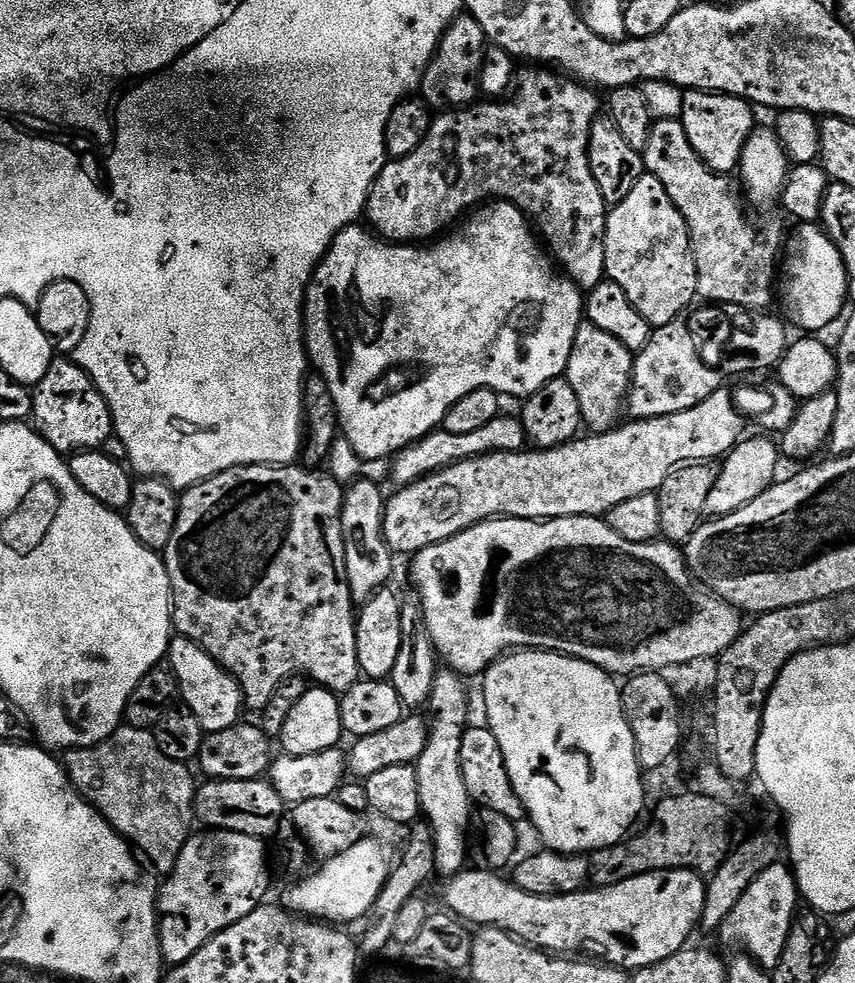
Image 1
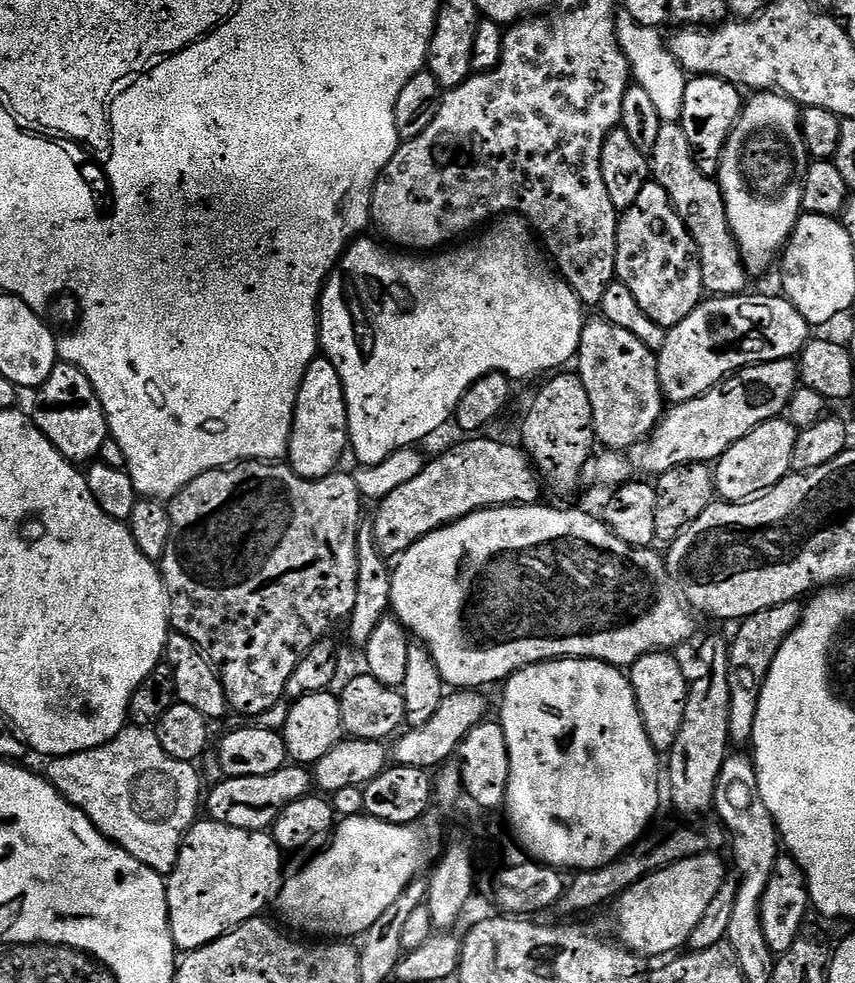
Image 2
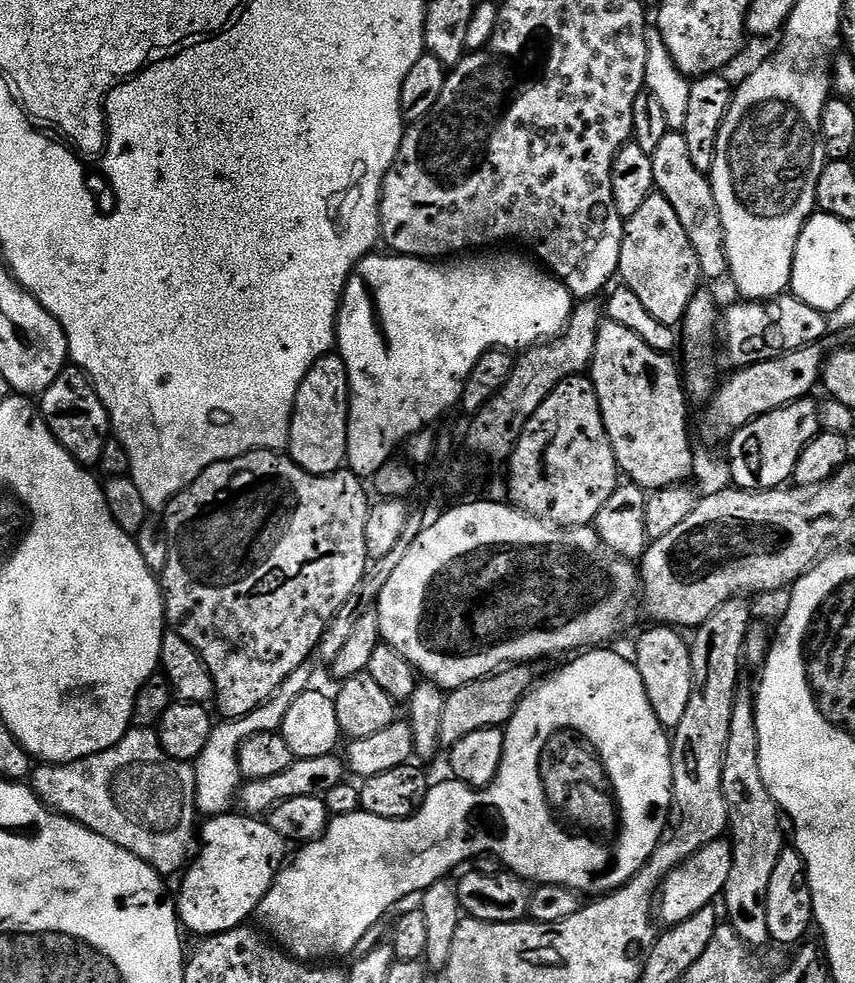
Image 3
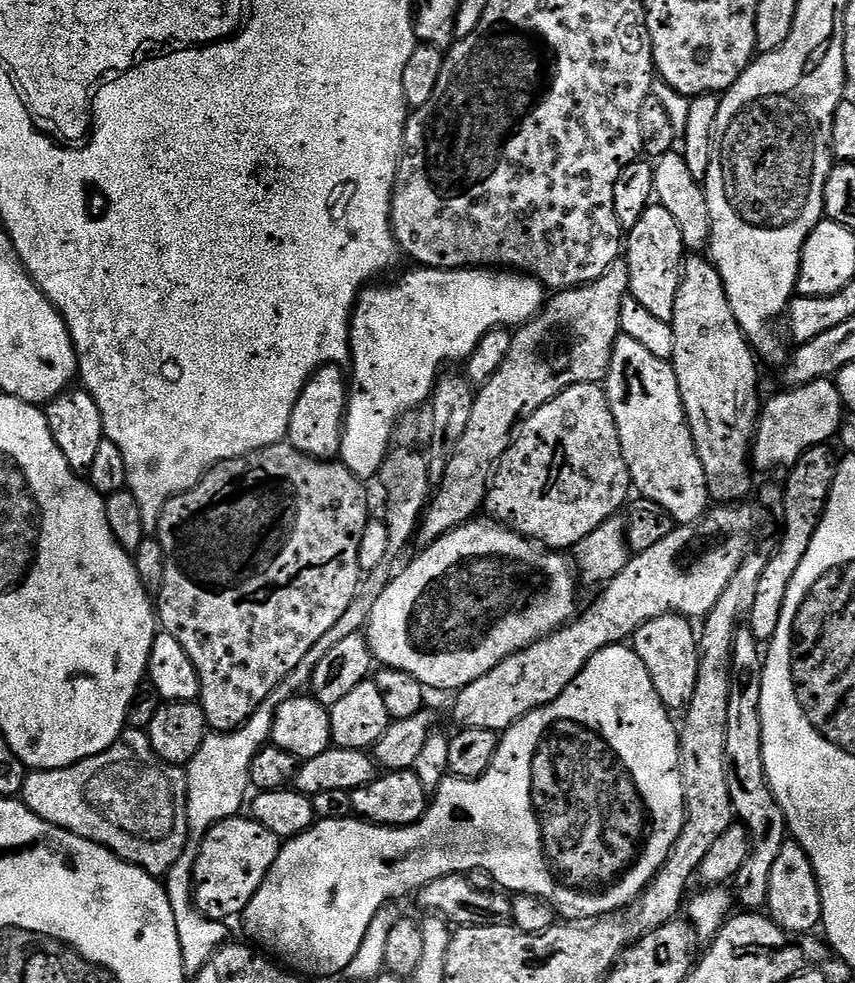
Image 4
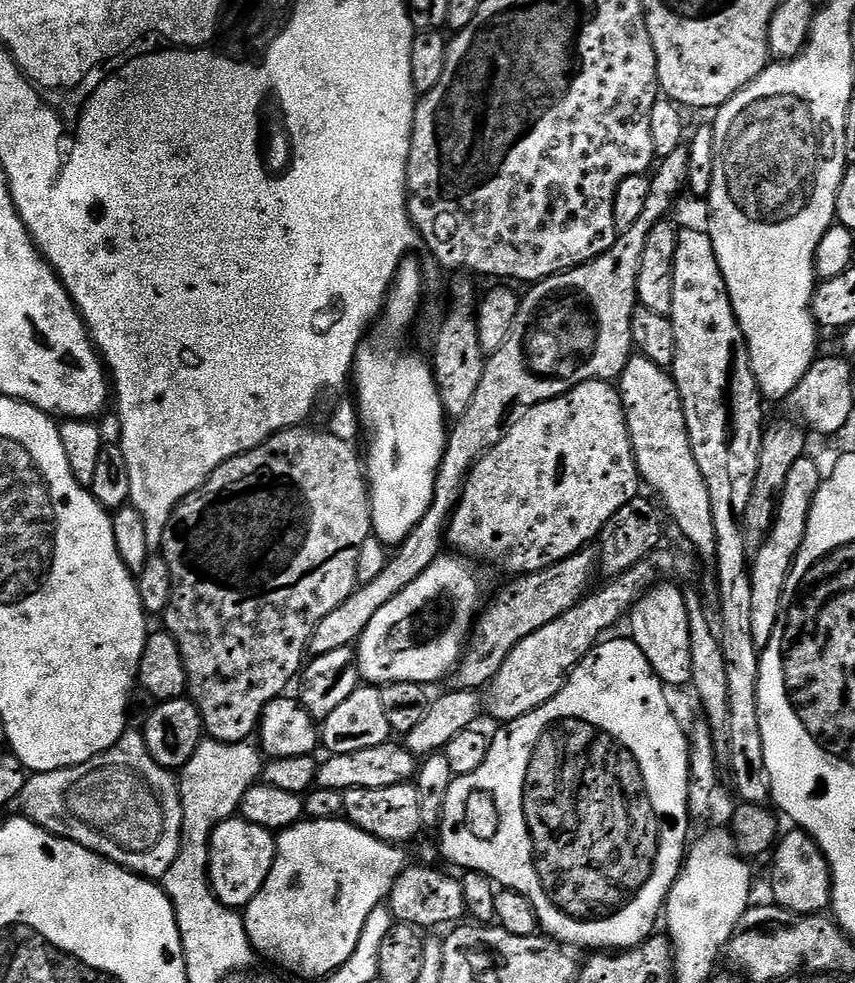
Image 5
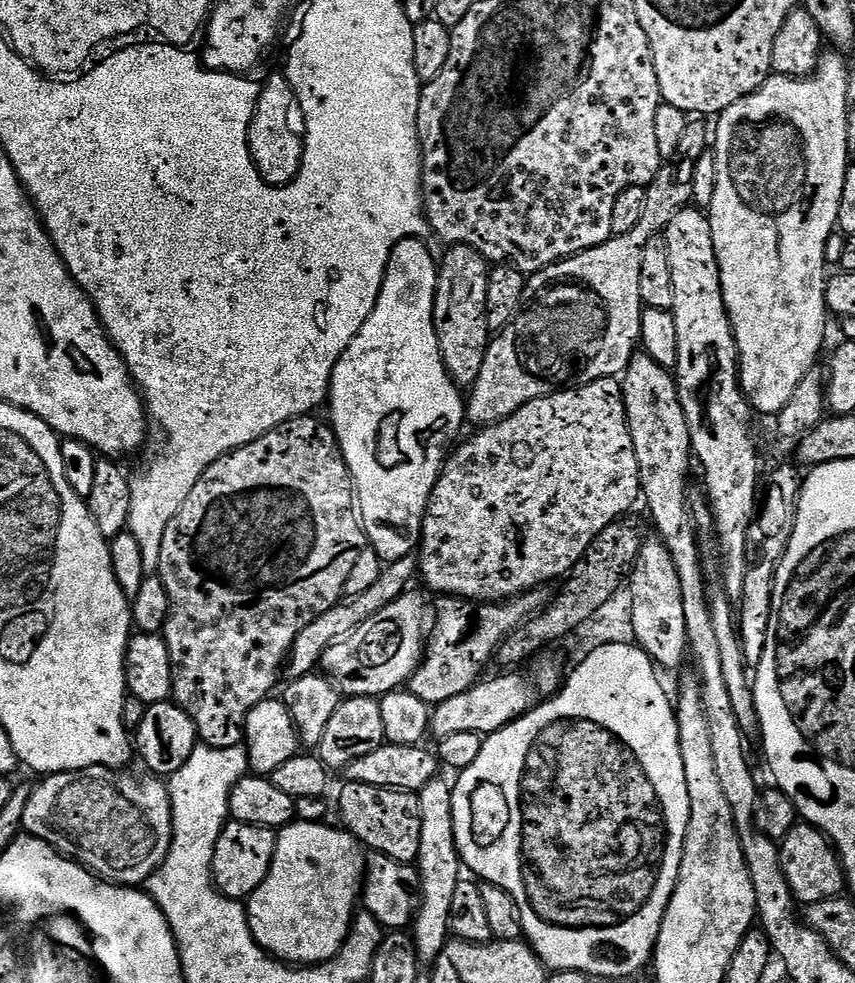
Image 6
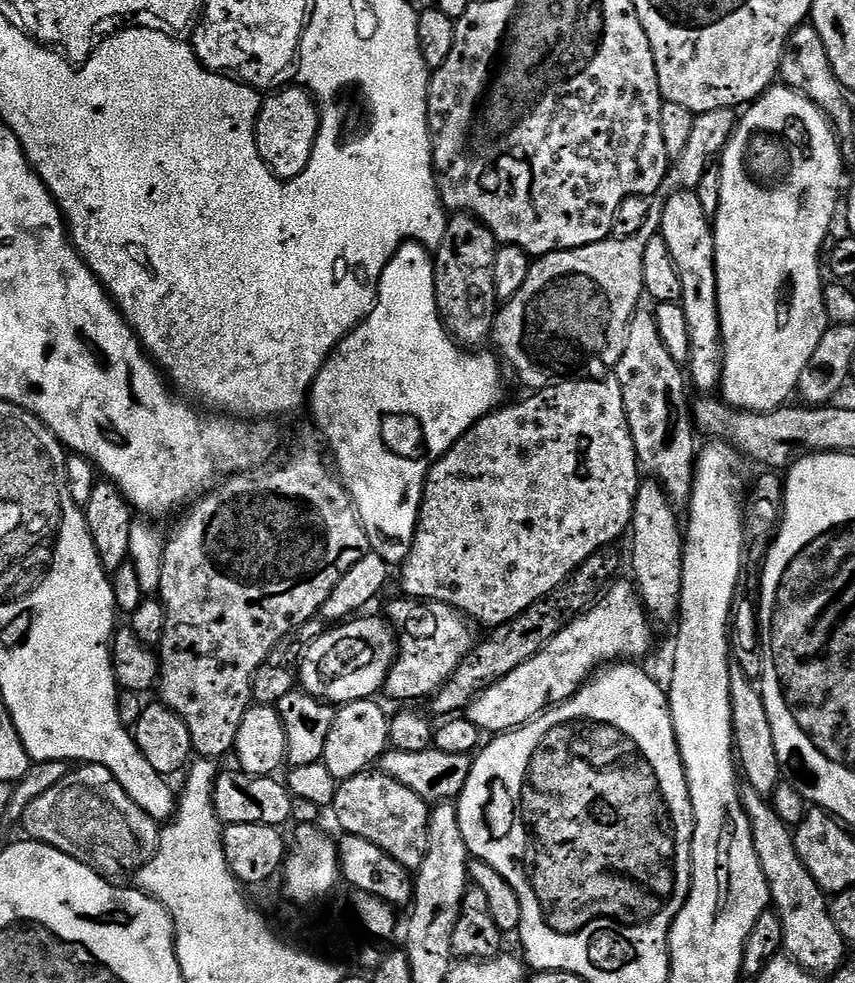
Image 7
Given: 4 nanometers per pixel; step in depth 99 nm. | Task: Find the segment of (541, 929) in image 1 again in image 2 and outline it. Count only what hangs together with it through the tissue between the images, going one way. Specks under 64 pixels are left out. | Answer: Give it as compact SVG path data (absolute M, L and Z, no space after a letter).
M711 851L682 858L625 890L614 904L619 943L641 958L679 953L691 941L698 922L702 922L702 914L706 914L714 894L724 885L724 860L716 855L720 854Z

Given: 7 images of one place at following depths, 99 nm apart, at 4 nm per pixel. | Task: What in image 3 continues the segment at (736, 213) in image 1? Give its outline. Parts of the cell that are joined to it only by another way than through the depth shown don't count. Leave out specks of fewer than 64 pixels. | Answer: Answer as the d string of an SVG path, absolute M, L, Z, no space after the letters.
M668 131L666 138L658 142L658 150L650 155L654 166L655 191L664 196L670 206L674 206L678 222L682 222L682 230L686 230L686 238L690 238L694 254L698 254L701 277L705 281L725 279L728 276L728 259L724 253L724 231L722 218L718 214L718 202L714 202L711 179L699 172L694 162L690 162L690 150L686 150L683 131Z

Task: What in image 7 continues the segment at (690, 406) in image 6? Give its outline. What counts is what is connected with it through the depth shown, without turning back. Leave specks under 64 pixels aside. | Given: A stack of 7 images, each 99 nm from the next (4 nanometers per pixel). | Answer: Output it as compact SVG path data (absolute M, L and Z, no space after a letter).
M685 190L673 192L662 204L662 222L659 235L666 238L666 246L670 246L670 258L674 258L674 266L678 266L678 278L682 278L682 294L679 303L686 314L686 327L690 329L690 354L686 365L690 384L697 393L712 394L720 387L720 378L724 374L724 343L720 341L720 315L718 314L718 282L716 281L716 238L713 221L702 210L702 202L698 202L695 191Z

